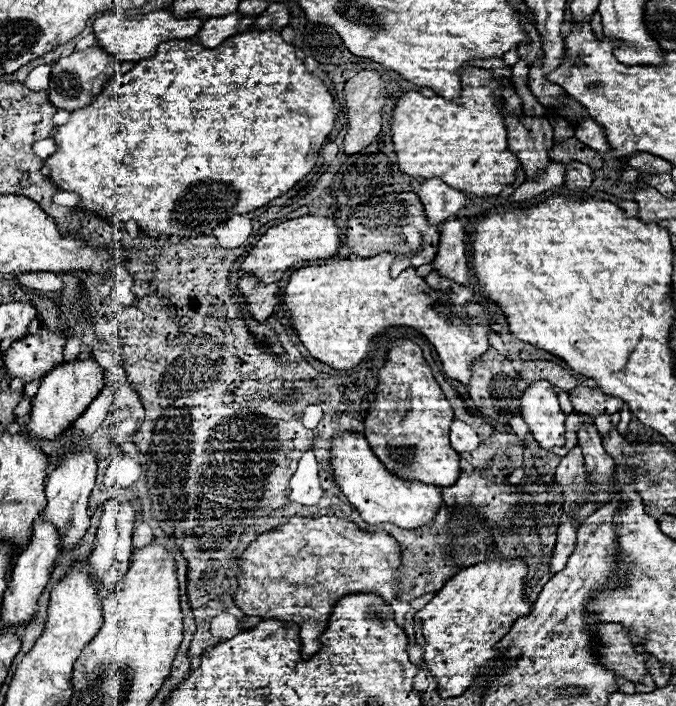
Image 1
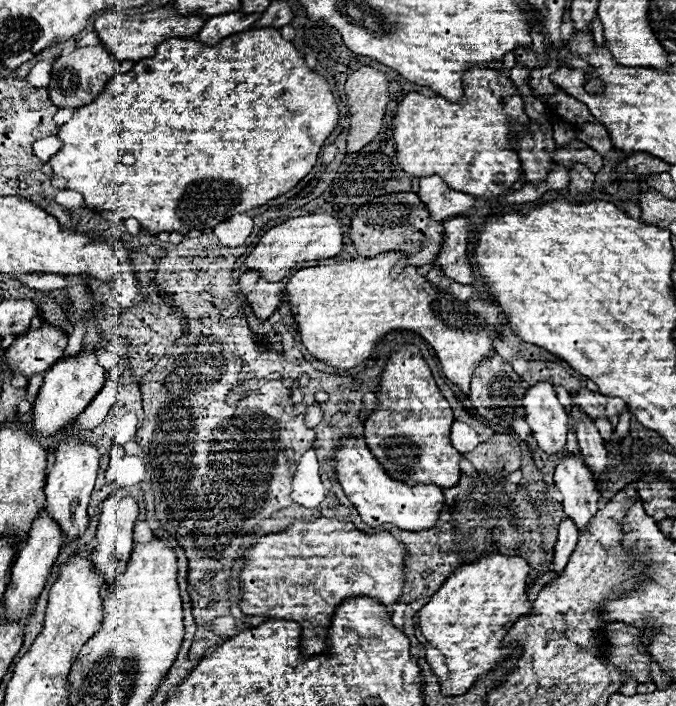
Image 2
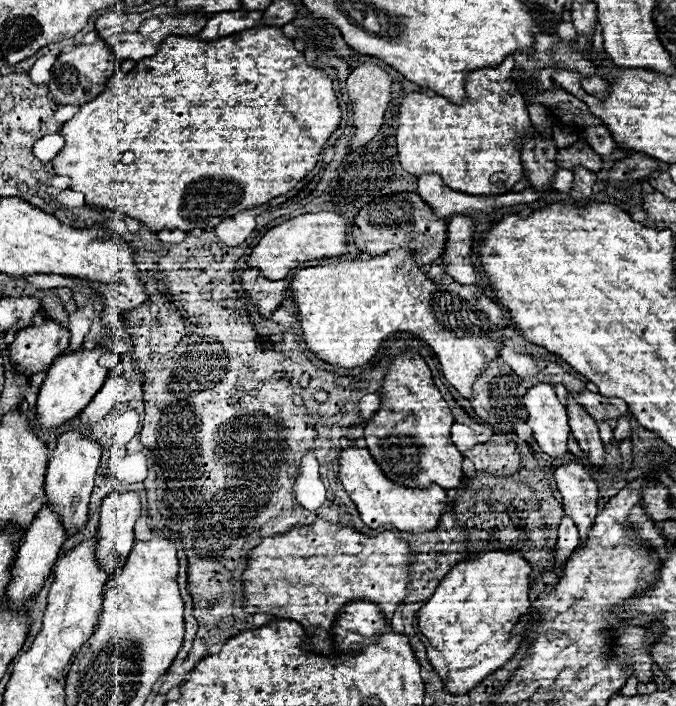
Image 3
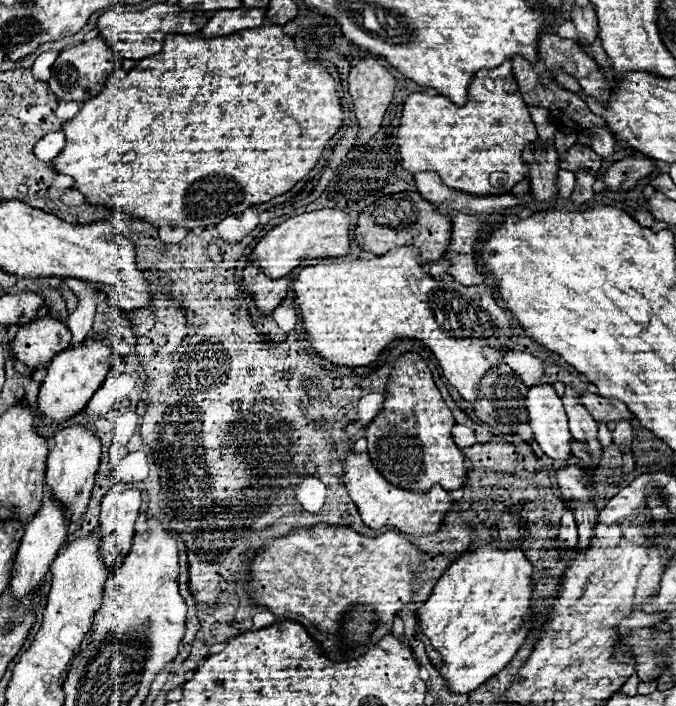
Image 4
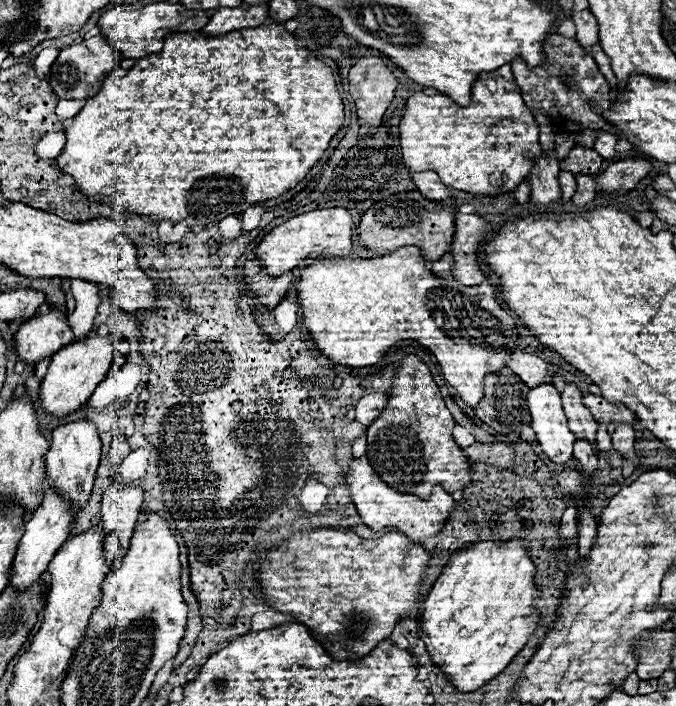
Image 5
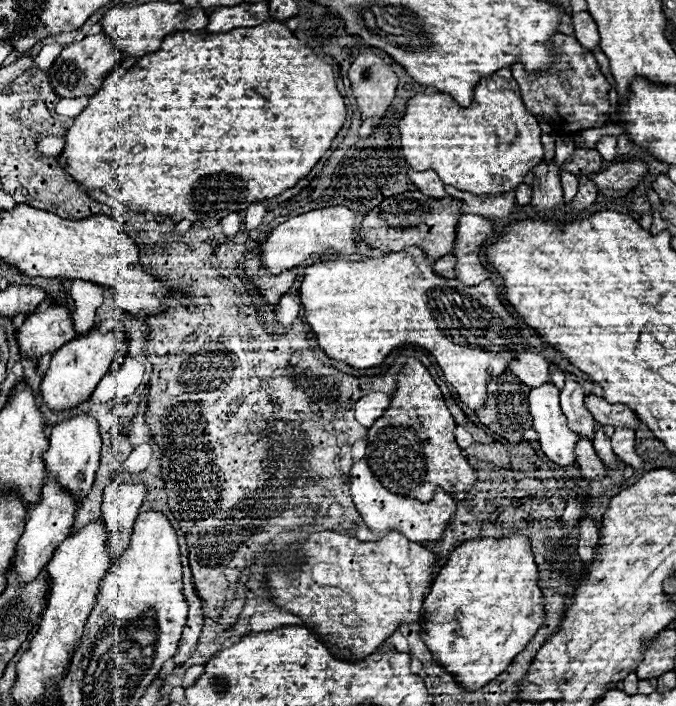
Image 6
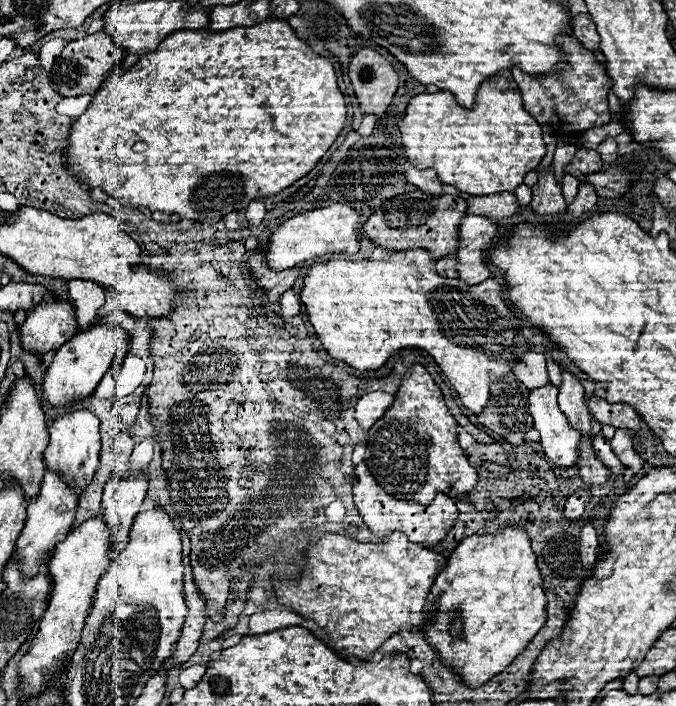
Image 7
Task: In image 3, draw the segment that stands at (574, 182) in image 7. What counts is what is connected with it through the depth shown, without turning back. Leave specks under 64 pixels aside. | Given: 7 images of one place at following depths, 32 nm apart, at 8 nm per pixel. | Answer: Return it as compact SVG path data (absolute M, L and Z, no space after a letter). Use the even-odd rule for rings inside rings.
M558 168L550 180L550 186L552 190L558 190L562 194L568 194L570 192L570 184L572 184L572 172L570 170L564 170L564 168Z

